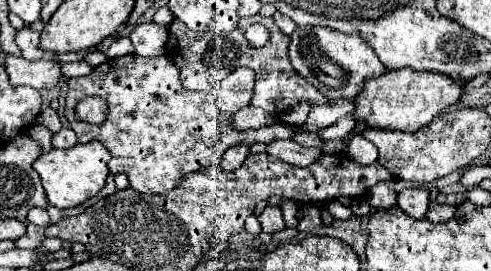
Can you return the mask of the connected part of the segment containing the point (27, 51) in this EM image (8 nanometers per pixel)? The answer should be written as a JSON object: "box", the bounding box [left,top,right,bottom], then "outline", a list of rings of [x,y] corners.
{"box":[16,29,58,61],"outline":[[[22,29],[16,33],[16,45],[20,47],[22,51],[22,57],[24,59],[48,59],[48,61],[58,61],[56,59],[56,53],[54,51],[44,51],[40,49],[40,37],[36,31],[30,31],[30,29]]]}

